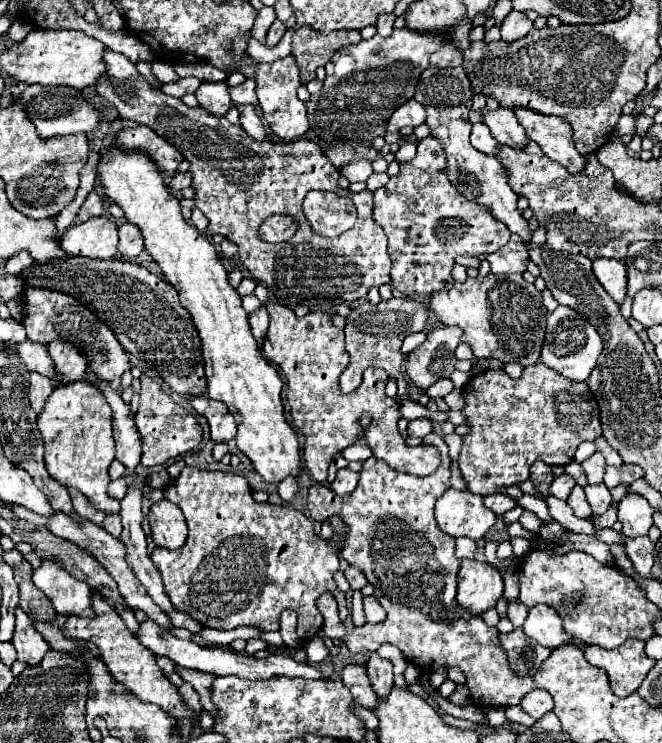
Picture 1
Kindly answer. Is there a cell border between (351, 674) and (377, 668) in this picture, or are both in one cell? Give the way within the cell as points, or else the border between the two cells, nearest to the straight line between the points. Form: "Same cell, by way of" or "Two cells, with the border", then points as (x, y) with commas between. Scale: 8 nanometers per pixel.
Two cells, with the border (365, 666), (368, 673), (368, 678), (370, 679), (371, 685), (373, 686), (374, 692), (377, 694), (377, 699)

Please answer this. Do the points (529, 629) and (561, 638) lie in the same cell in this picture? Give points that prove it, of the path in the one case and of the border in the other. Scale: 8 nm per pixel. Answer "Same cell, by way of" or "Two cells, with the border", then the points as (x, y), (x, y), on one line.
Same cell, by way of (545, 628)

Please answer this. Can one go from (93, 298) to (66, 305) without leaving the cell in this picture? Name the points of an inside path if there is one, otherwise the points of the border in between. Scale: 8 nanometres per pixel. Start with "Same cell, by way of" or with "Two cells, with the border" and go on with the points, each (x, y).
Two cells, with the border (54, 290), (74, 296), (76, 300), (87, 306), (87, 309), (90, 309), (91, 313), (95, 314), (95, 317), (98, 317)

